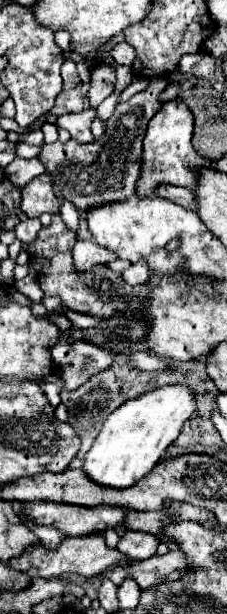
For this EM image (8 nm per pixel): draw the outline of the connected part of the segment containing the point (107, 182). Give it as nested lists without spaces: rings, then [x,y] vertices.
[[[152,78],[150,86],[138,94],[134,94],[128,102],[116,106],[114,114],[106,120],[106,128],[102,138],[80,144],[76,140],[68,140],[66,144],[54,142],[44,144],[38,158],[42,160],[46,172],[52,176],[56,190],[68,202],[72,202],[80,212],[88,212],[94,206],[112,204],[126,200],[134,194],[134,186],[140,174],[140,160],[142,160],[142,140],[146,134],[146,126],[150,118],[162,106],[162,92],[166,88],[164,78]]]

